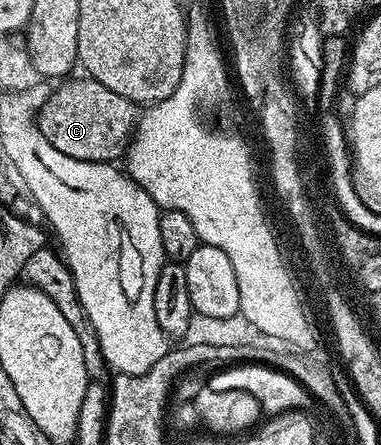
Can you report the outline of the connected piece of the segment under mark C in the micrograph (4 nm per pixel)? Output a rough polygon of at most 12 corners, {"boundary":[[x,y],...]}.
{"boundary":[[90,78],[44,99],[41,133],[61,154],[118,161],[140,109]]}

